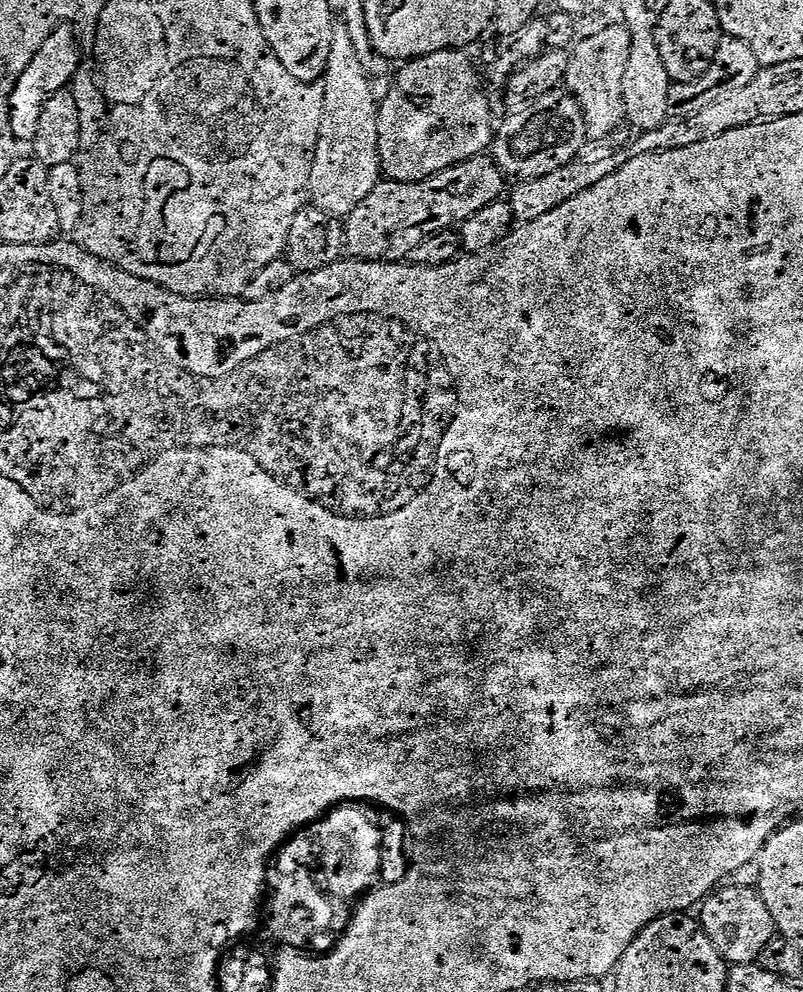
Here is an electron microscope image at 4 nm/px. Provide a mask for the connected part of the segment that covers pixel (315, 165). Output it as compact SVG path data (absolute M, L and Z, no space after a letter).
M337 27L332 33L330 58L322 77L324 113L308 183L311 207L337 218L347 218L382 179L380 112L363 62L346 28Z

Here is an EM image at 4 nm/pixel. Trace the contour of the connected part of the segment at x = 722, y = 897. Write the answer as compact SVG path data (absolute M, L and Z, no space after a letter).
M721 887L699 905L698 919L710 942L714 942L714 950L729 966L757 963L762 950L777 935L774 918L770 918L770 910L766 910L766 902L756 888Z

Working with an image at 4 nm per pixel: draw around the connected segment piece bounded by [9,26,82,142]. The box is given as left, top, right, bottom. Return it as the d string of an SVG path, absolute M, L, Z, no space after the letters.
M71 27L55 28L42 42L38 54L30 58L30 66L22 70L17 86L10 94L10 122L14 138L19 142L31 142L38 134L38 118L42 114L44 104L54 94L65 91L75 81L76 71L80 65L82 51L81 41Z

